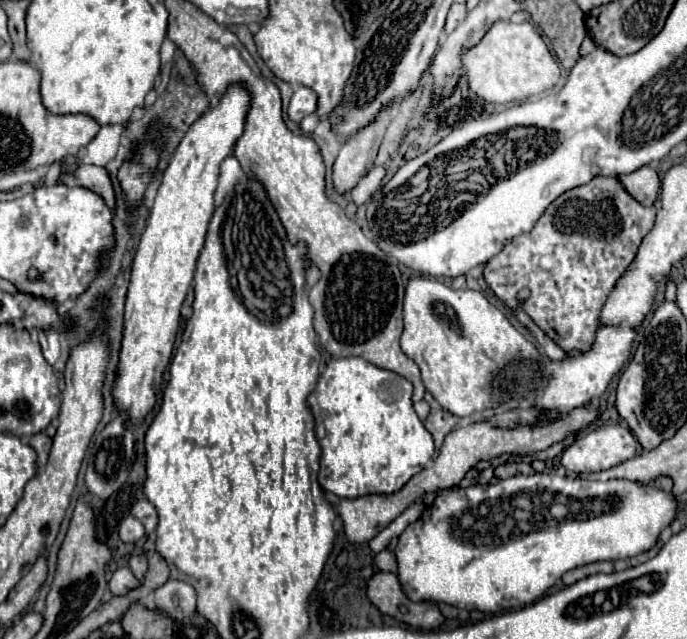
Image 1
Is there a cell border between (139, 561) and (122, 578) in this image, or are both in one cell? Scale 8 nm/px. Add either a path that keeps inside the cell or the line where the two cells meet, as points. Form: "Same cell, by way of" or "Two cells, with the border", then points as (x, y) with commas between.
Two cells, with the border (126, 564), (130, 567), (130, 570), (137, 576), (137, 579), (141, 580)

